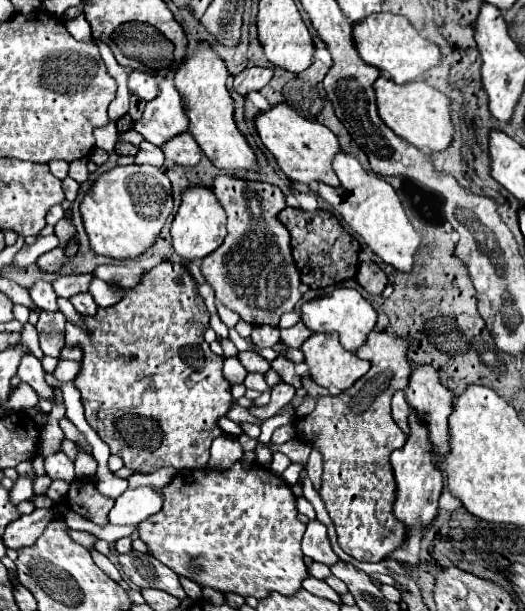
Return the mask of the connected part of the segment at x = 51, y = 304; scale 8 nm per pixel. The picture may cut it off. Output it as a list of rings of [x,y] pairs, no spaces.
[[[41,281],[41,283],[37,283],[37,287],[33,287],[29,293],[31,293],[31,299],[35,301],[35,305],[37,305],[39,309],[59,311],[59,307],[57,307],[57,295],[55,295],[51,283]]]

